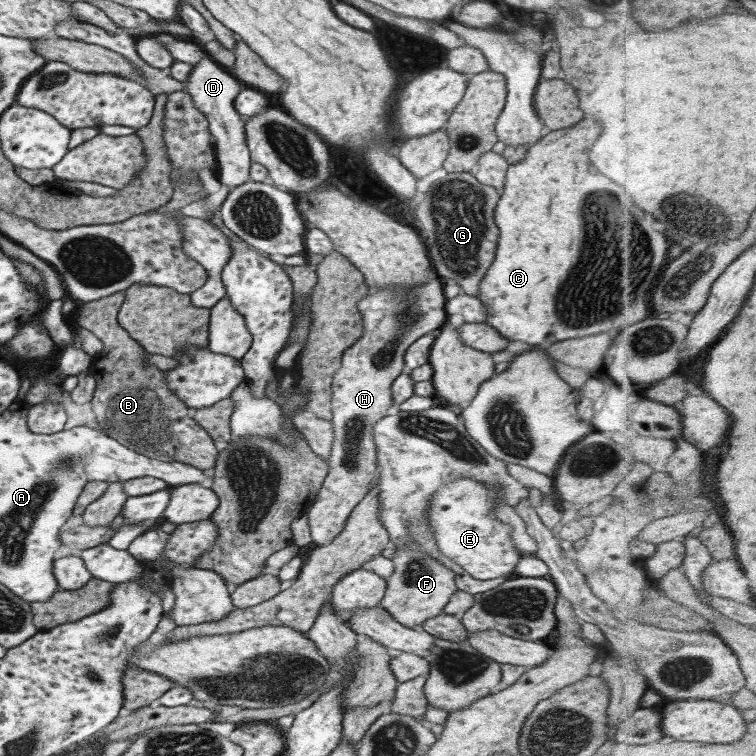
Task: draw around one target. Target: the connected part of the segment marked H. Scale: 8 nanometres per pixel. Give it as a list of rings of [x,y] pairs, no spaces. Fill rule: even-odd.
[[[431,277],[426,284],[405,290],[401,286],[385,286],[385,288],[370,287],[369,292],[359,301],[358,308],[363,314],[363,335],[342,355],[341,367],[335,372],[332,383],[332,400],[334,434],[328,459],[328,473],[322,487],[308,504],[306,514],[310,525],[313,541],[317,545],[327,545],[342,532],[350,513],[371,491],[378,478],[376,468],[376,446],[374,446],[374,425],[391,411],[395,410],[392,396],[392,383],[406,370],[404,355],[406,349],[426,333],[437,333],[445,324],[447,314],[444,295],[444,280]]]

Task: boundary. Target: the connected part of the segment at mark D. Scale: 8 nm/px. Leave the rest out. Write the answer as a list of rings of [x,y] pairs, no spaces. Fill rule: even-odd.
[[[203,58],[193,65],[192,72],[185,84],[185,90],[193,98],[194,106],[206,115],[209,131],[214,136],[212,142],[217,160],[216,177],[222,185],[234,188],[249,180],[251,154],[247,147],[245,118],[242,118],[234,106],[235,96],[245,88],[240,80],[231,75],[227,68],[214,62],[212,58]]]

